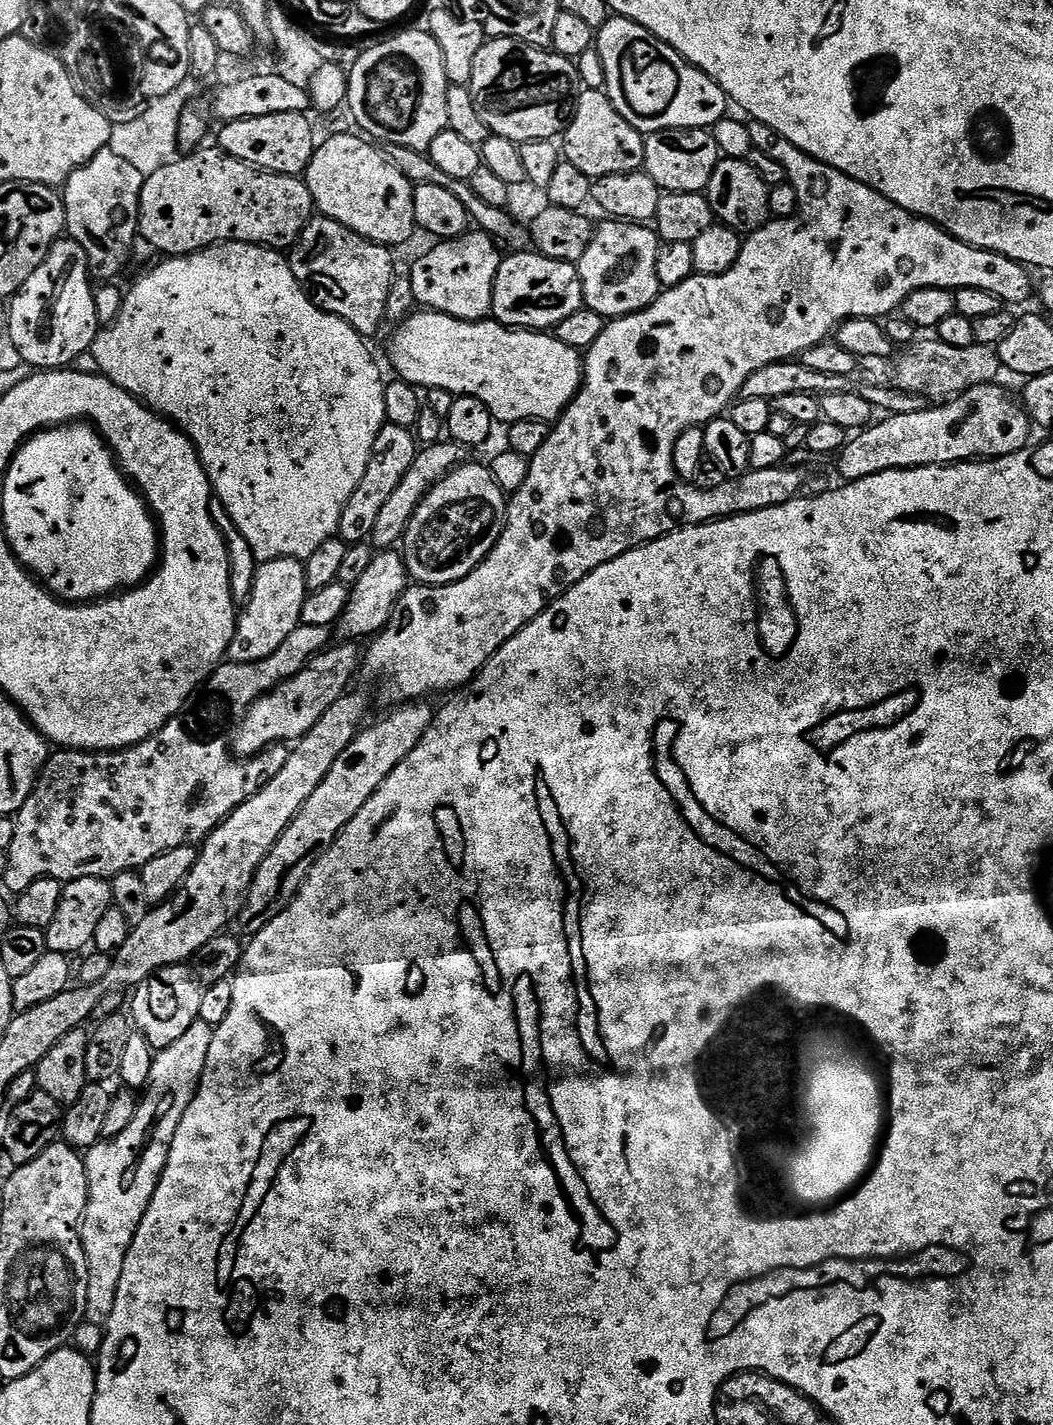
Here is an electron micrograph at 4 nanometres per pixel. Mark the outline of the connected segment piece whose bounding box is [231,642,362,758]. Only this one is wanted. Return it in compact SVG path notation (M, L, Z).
M340 642L336 647L325 649L298 674L284 680L274 691L259 696L244 715L239 728L235 729L231 741L233 753L240 758L258 756L270 747L288 742L284 740L295 742L305 736L349 689L349 682L362 662L362 652L357 647L359 645L354 642Z

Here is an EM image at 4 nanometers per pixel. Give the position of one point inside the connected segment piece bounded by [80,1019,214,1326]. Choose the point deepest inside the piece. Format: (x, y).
(118, 1197)

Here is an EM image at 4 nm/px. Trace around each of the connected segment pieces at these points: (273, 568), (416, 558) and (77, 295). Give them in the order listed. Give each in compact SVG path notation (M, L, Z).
M278 558L265 560L257 568L260 569L252 580L252 601L245 608L243 605L242 614L237 615L236 637L228 647L227 659L234 664L258 662L274 654L274 650L278 650L278 646L282 646L282 642L286 642L286 638L290 638L292 631L302 623L302 606L309 593L304 561Z
M465 462L439 480L422 498L402 541L409 577L420 586L453 584L470 575L487 558L504 529L506 493L492 477L491 467Z
M61 238L53 244L42 266L30 274L30 278L20 287L20 291L11 297L8 309L8 327L6 335L12 339L16 352L25 365L36 370L49 368L67 368L75 365L78 357L85 355L96 340L96 334L102 325L96 316L96 293L94 280L90 275L90 265L86 250L78 246L71 238Z

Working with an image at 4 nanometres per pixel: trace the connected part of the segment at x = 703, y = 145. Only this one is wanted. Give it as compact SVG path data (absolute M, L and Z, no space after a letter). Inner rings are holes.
M675 128L653 132L644 141L643 171L664 192L704 192L722 157L711 131L702 128Z

